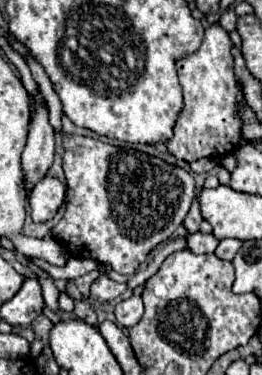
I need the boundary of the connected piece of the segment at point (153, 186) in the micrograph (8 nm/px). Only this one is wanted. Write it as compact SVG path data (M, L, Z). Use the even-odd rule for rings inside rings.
M64 134L64 174L66 174L66 180L68 180L68 206L66 206L66 212L64 212L64 218L52 228L52 236L56 242L60 242L62 246L66 246L66 250L70 252L72 258L90 258L90 260L96 260L98 264L108 264L112 266L112 270L116 270L118 274L134 274L138 270L138 266L146 260L146 256L160 244L160 242L166 242L174 236L176 228L184 222L188 210L190 210L190 204L192 200L196 198L196 188L194 188L194 178L188 170L180 168L180 166L174 166L174 164L166 164L164 160L156 158L156 156L148 156L144 152L138 152L134 148L130 150L124 150L124 148L118 148L118 146L112 146L112 144L106 144L106 142L100 142L100 140L94 140L94 138L86 138L86 136L68 136Z

